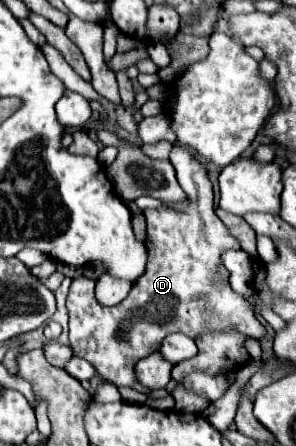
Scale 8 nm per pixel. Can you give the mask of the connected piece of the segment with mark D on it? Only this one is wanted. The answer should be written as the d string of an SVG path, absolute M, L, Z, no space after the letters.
M181 145L173 147L169 161L177 171L189 203L185 207L167 205L163 209L143 211L147 219L147 269L135 281L127 299L113 307L101 305L95 299L95 281L87 277L73 279L67 295L69 345L73 355L87 359L105 381L143 393L147 389L137 383L133 367L139 359L157 351L171 333L183 333L191 339L207 331L239 331L257 339L265 335L249 303L233 291L229 281L219 277L223 251L241 247L213 211L213 187L207 171Z

